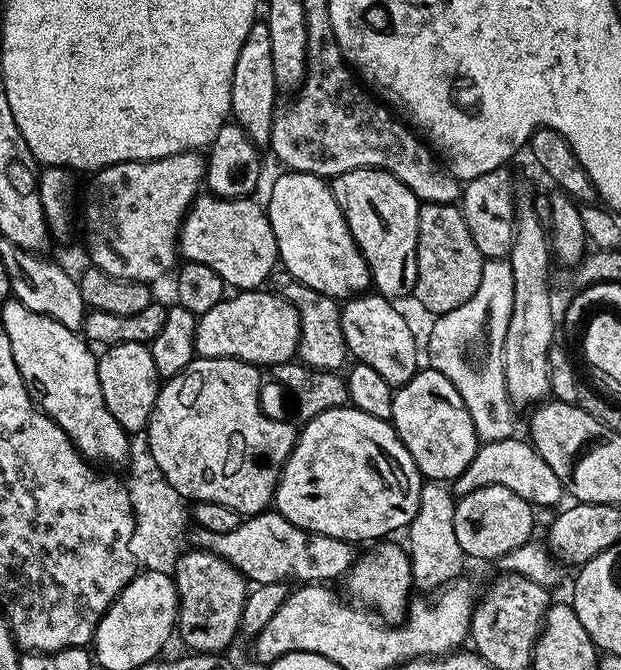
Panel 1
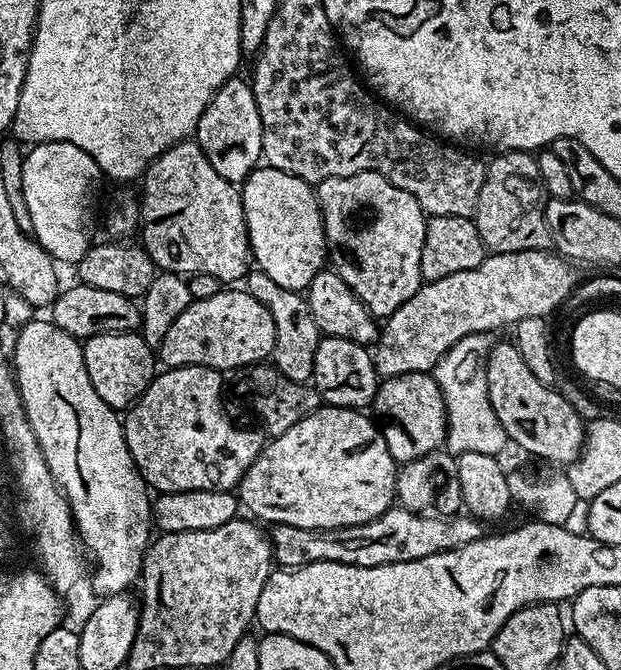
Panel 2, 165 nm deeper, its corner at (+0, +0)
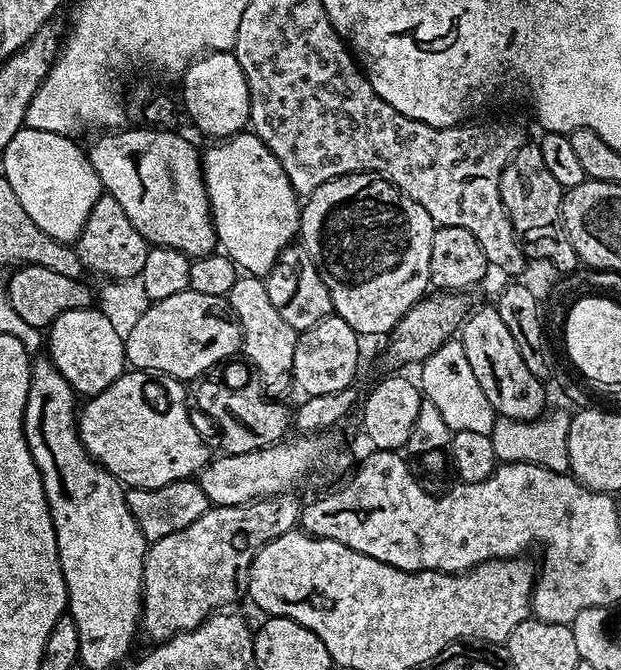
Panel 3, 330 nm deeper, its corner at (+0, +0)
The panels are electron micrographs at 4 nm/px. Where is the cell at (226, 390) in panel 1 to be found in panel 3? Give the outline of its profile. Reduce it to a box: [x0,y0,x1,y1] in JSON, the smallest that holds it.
[78,370,210,488]

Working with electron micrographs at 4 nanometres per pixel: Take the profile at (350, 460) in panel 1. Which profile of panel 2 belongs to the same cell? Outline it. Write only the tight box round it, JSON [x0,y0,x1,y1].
[238,406,398,530]

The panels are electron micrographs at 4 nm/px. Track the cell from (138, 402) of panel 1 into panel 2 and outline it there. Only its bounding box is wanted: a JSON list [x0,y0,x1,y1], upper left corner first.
[83,332,158,410]

